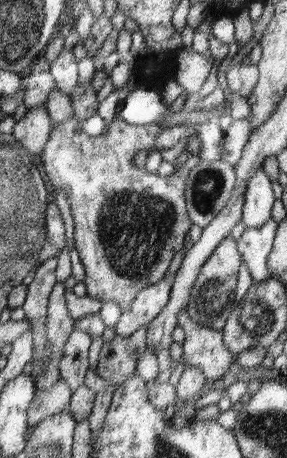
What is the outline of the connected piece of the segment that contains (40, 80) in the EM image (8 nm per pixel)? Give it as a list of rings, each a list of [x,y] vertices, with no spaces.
[[[41,54],[31,71],[24,75],[28,77],[23,100],[27,110],[34,106],[45,106],[51,90],[55,88],[54,77],[50,74],[50,65],[45,55]]]

